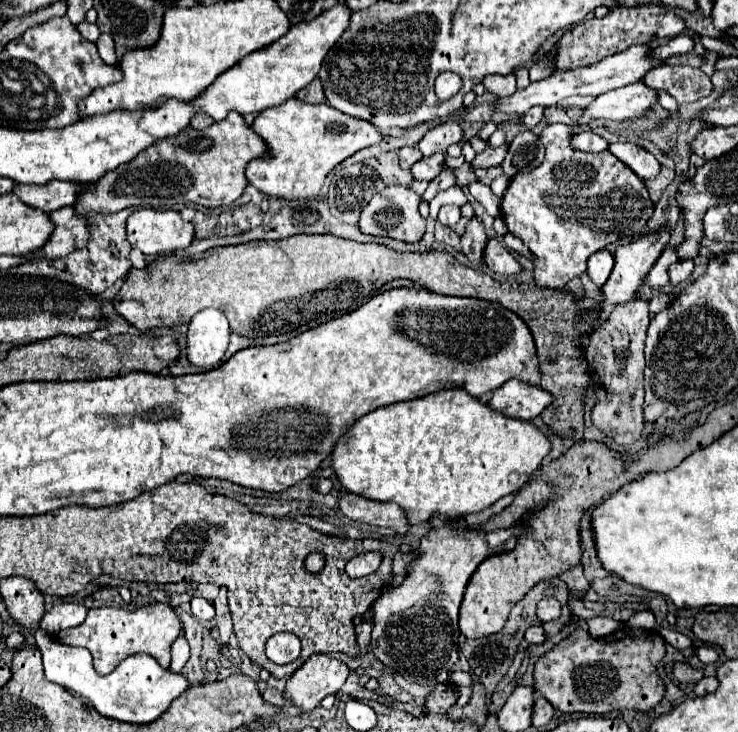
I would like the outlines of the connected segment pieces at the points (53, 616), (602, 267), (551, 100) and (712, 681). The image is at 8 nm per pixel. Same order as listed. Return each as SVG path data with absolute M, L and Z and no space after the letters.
M64 602L54 606L50 612L44 614L40 628L46 630L48 634L56 636L58 632L78 626L82 620L86 618L86 608L82 604L72 604L72 602Z
M598 250L590 256L586 272L588 272L590 280L600 288L608 280L612 268L614 268L614 256L608 250Z
M638 44L638 46L630 46L628 50L624 52L618 52L610 58L604 58L600 60L598 64L594 66L586 66L586 68L576 68L576 70L570 70L570 72L554 72L550 78L544 78L544 80L538 80L538 82L532 82L528 88L524 90L516 90L512 96L506 96L506 98L498 98L494 102L494 108L498 112L504 112L504 114L518 114L522 116L526 110L530 110L532 106L540 104L540 106L554 106L558 104L560 100L564 98L570 98L570 96L590 96L590 98L596 98L608 90L614 90L614 88L622 88L626 84L632 84L632 82L638 82L642 80L642 76L654 68L654 66L660 66L664 64L662 58L656 58L654 54L654 48L646 46L646 44Z
M704 676L696 686L694 686L694 696L702 696L702 694L710 694L718 688L718 680L716 678L708 678Z

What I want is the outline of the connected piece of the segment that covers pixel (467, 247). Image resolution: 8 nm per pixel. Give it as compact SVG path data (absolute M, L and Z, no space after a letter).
M476 216L470 218L470 222L466 226L466 232L462 236L462 252L464 252L464 256L474 264L482 264L486 242L488 242L488 238L484 234L482 222Z

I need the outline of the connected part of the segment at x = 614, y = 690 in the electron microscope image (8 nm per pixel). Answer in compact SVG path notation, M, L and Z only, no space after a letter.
M576 628L568 638L548 650L538 662L534 672L534 688L550 700L550 704L562 712L586 712L586 714L606 714L610 710L652 710L664 698L664 682L656 672L656 664L664 658L666 644L658 632L620 628L604 638L592 638L586 630Z

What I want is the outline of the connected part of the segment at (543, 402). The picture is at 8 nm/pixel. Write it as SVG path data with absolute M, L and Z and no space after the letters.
M508 380L498 390L492 392L492 396L486 404L496 412L506 414L508 418L532 420L550 402L552 402L552 396L546 390L542 390L540 386L526 384L520 380Z

